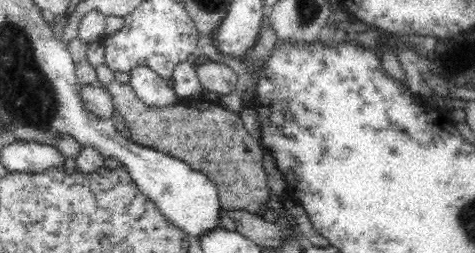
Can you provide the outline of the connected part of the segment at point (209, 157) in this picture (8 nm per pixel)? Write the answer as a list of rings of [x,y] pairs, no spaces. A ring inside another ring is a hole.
[[[117,81],[108,85],[107,91],[125,120],[129,138],[142,146],[168,153],[206,176],[215,184],[222,209],[228,212],[244,210],[254,215],[261,215],[266,209],[271,194],[263,166],[264,150],[260,141],[244,129],[238,113],[202,100],[188,102],[184,99],[163,109],[146,107],[131,85],[120,85]]]

